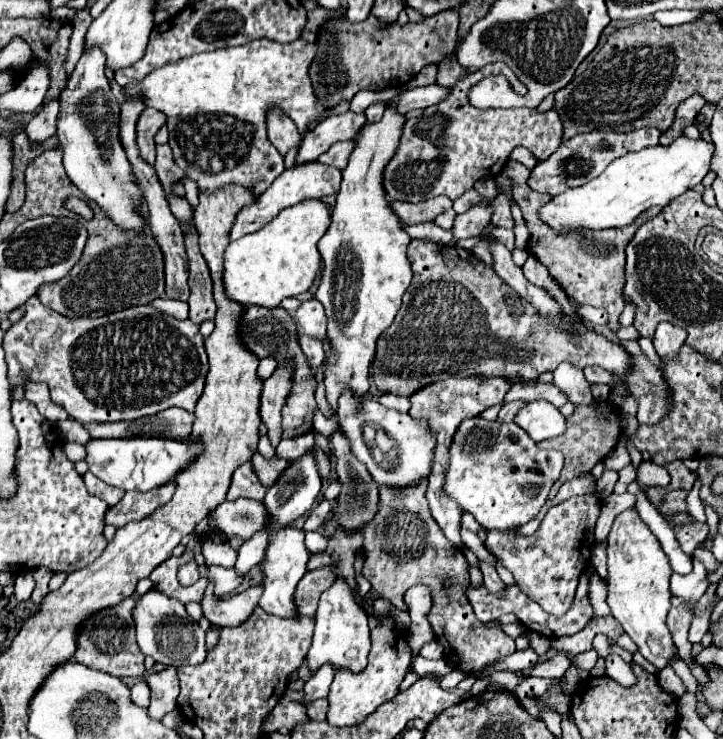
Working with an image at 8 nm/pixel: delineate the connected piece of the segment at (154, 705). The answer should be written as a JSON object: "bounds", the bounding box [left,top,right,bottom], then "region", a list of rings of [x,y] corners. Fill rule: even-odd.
{"bounds":[146,667,178,719],"region":[[[166,667],[164,671],[152,673],[146,679],[146,683],[152,691],[152,703],[148,707],[152,719],[162,719],[166,713],[176,709],[176,697],[178,697],[176,667]]]}

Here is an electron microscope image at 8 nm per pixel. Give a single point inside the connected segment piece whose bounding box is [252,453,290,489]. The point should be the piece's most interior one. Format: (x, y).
(268, 471)

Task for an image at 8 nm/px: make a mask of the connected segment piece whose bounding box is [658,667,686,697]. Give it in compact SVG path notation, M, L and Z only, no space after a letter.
M664 667L664 669L660 671L658 679L660 679L660 685L664 687L664 691L672 691L672 693L678 695L678 697L682 697L682 695L686 693L686 687L682 685L682 679L676 677L670 667Z

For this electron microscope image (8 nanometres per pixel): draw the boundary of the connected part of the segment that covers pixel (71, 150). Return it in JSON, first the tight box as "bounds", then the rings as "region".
{"bounds":[58,47,146,229],"region":[[[88,47],[84,49],[80,61],[76,63],[76,69],[70,73],[68,77],[68,85],[60,95],[60,115],[58,115],[58,141],[60,141],[60,149],[64,151],[64,169],[68,173],[68,177],[72,179],[72,183],[92,201],[96,201],[104,213],[120,227],[124,229],[142,229],[144,225],[144,217],[136,211],[136,207],[144,207],[146,211],[146,203],[144,197],[140,193],[140,189],[134,183],[134,177],[130,173],[130,163],[126,159],[126,151],[120,145],[120,135],[118,135],[118,119],[120,119],[120,105],[108,85],[108,79],[104,75],[104,53],[100,51],[100,47]]]}

